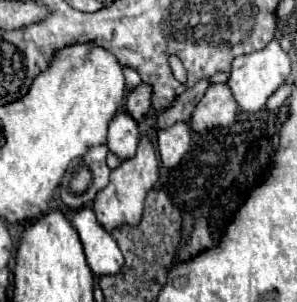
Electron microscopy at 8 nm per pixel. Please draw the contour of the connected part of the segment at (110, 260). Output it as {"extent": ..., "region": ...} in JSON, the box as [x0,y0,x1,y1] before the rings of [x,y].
{"extent":[73,206,123,274],"region":[[[83,206],[73,212],[73,226],[79,232],[85,258],[93,274],[115,274],[123,266],[123,254],[115,238],[99,224],[95,212]]]}

